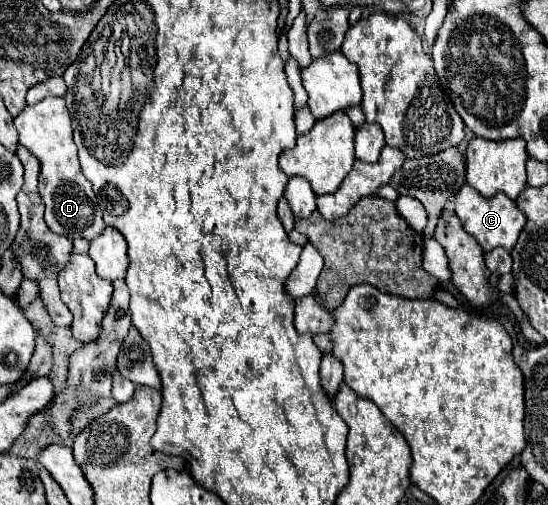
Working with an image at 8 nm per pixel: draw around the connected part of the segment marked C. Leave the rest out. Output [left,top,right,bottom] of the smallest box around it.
[456,184,524,252]

